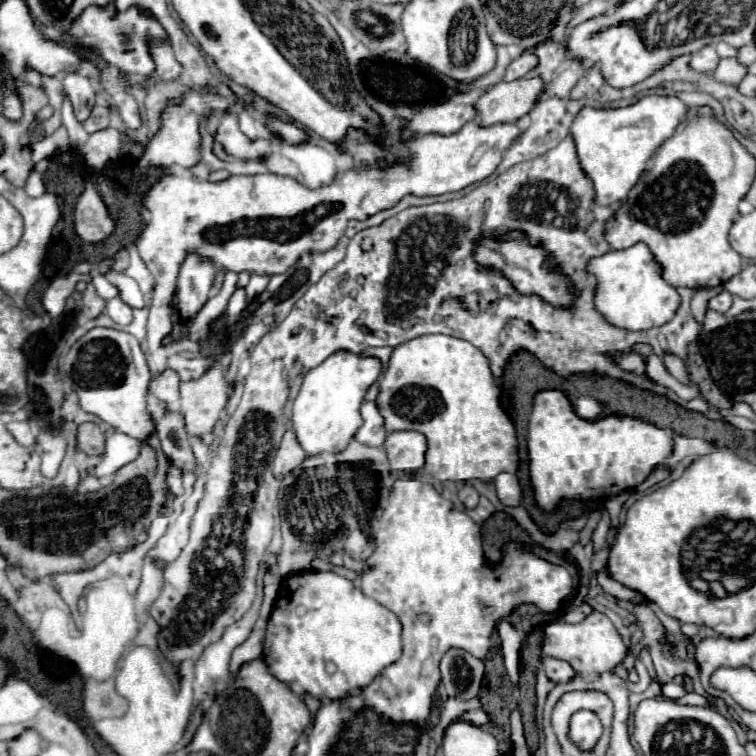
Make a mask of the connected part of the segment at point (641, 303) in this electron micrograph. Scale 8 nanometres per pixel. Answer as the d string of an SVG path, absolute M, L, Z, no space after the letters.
M636 244L626 250L610 250L602 256L590 258L586 272L596 278L594 308L606 318L608 324L616 328L636 332L662 326L664 322L672 320L676 306L680 306L676 288L664 282L654 256L644 244Z

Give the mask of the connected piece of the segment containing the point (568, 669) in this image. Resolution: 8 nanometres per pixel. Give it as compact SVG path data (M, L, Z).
M544 656L542 664L544 664L544 670L546 670L546 676L550 680L554 680L554 682L570 682L576 676L574 668L564 660L556 660L556 658Z

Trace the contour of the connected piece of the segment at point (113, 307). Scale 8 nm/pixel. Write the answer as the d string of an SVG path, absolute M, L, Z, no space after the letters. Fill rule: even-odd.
M118 298L108 300L104 314L108 314L116 324L122 324L122 326L132 322L132 308L128 304L124 304L122 300L118 300Z

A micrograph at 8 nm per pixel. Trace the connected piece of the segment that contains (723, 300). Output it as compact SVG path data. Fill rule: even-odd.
M722 290L718 296L714 296L714 298L710 300L708 306L710 306L712 310L716 310L716 312L726 312L726 310L732 306L732 294L726 292L726 290Z

